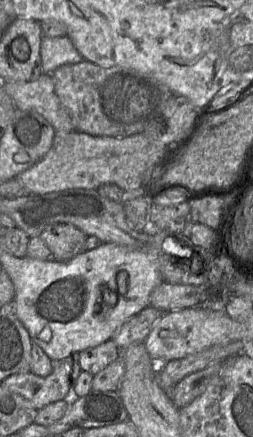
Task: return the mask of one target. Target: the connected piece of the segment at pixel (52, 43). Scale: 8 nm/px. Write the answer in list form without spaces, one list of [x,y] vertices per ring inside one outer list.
[[[43,36],[40,54],[42,72],[50,75],[62,65],[76,64],[84,60],[68,36],[56,38]]]

